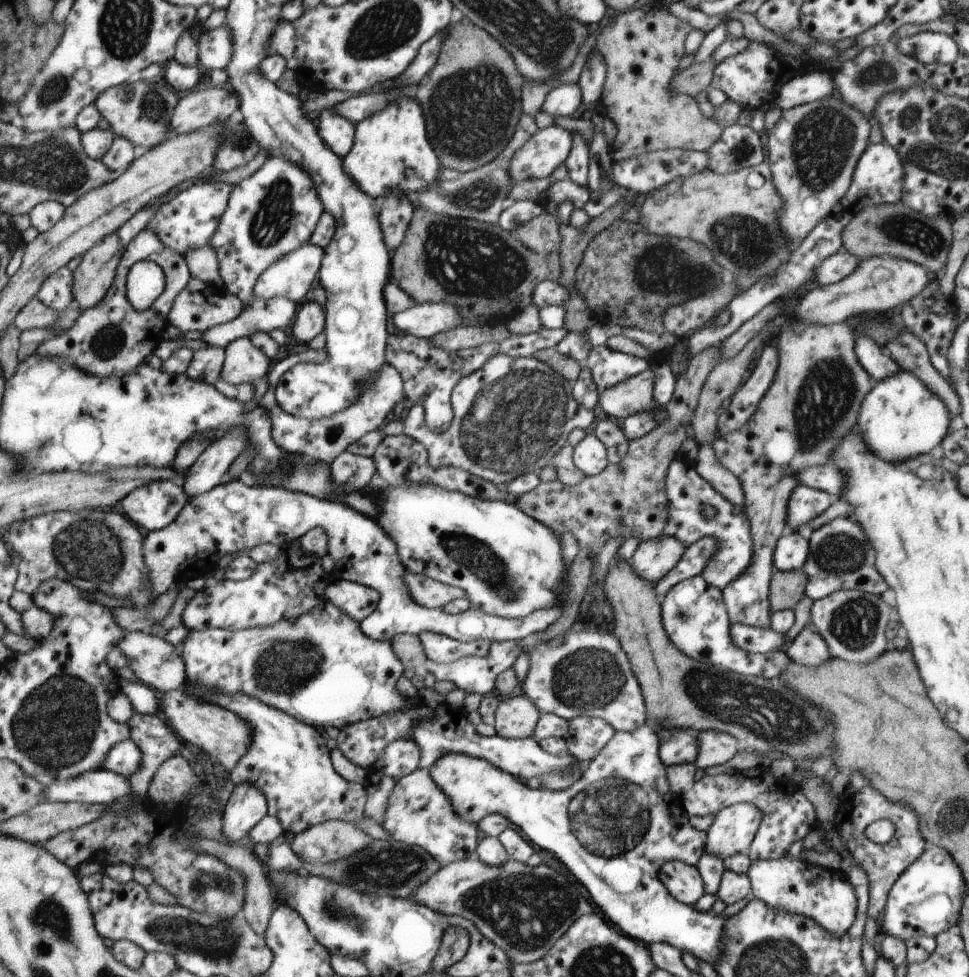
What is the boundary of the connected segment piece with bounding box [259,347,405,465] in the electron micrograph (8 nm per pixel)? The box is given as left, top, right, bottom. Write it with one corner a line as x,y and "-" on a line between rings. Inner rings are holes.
307,347
307,350
304,352
289,355
277,362
266,377
267,382
269,382
269,390
265,392
265,396
263,396
263,400
259,404
271,412
271,422
273,422
272,432
274,433
275,442
281,448
286,449
287,452
321,460
330,465
353,442
361,438
363,434
377,430
381,422
385,420
387,412
392,410
397,402
401,400
405,401
405,396
403,394
401,377
390,364
385,364
377,374
367,378
366,383
363,384
362,395
359,396
359,399
355,403
351,404
351,408
347,408
347,410
343,410
343,412
339,412
335,416
319,420
293,416
288,413
279,404
278,397
276,396
276,390
282,380
282,376
299,363
323,364
323,362
327,362
327,358
329,358
329,354
327,354
326,349
315,350

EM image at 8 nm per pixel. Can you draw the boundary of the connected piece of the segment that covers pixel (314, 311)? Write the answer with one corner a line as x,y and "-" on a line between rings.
309,301
299,308
289,339
309,346
312,340
326,330
326,320
326,309
323,308
323,305
319,302

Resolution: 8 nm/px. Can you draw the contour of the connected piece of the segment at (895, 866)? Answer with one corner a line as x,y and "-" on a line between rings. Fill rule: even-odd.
853,774
844,792
840,796
834,817
833,828
837,830
839,838
845,840
845,848
849,850
851,858
863,868
867,874
868,884
868,907
866,916
872,918
877,924
882,918
883,907
887,895
897,877
913,862
923,850
925,838
920,831
919,818
909,808
891,802
877,790
869,788
867,780
859,778
859,774
-
877,820
889,820
893,824
895,832
889,842
877,844
866,836
866,828

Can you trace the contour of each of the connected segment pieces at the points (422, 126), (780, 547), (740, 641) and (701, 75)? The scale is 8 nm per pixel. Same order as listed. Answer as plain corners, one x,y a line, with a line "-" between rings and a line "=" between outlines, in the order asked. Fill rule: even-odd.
401,96
397,102
399,104
389,104
381,112
375,112
373,116
367,116
366,119
354,124
353,150
343,157
351,180
362,192
367,193
367,196
373,196
376,199
381,199
381,196
391,190
423,192
423,188
431,188
431,184
439,184
439,175
442,174
440,161
426,132
426,120
424,113
421,112
422,106
413,96
-
409,167
413,167
413,174
406,175
405,169
=
788,532
774,548
773,566
781,572
798,571
810,554
810,542
805,533
=
731,623
730,632
733,641
743,652
751,654
778,651
785,644
785,636
777,634
773,630
752,627
745,624
=
713,60
692,63
671,78
671,92
673,94
687,94
697,96
710,88
712,72
715,64

